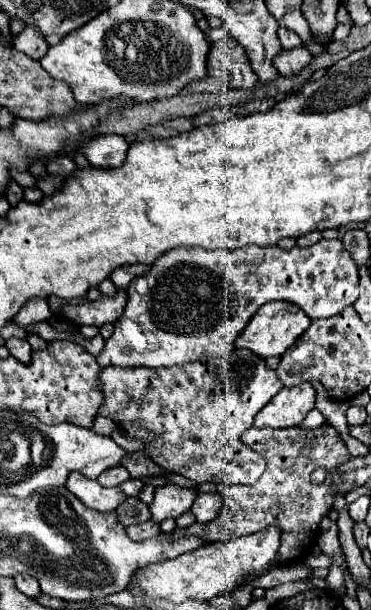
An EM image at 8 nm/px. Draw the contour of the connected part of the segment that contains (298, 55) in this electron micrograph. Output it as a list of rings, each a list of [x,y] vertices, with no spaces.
[[[293,48],[293,50],[283,50],[277,58],[275,58],[275,66],[279,68],[279,72],[287,78],[299,74],[301,70],[305,70],[309,66],[309,62],[313,60],[313,56],[309,54],[307,48]]]

